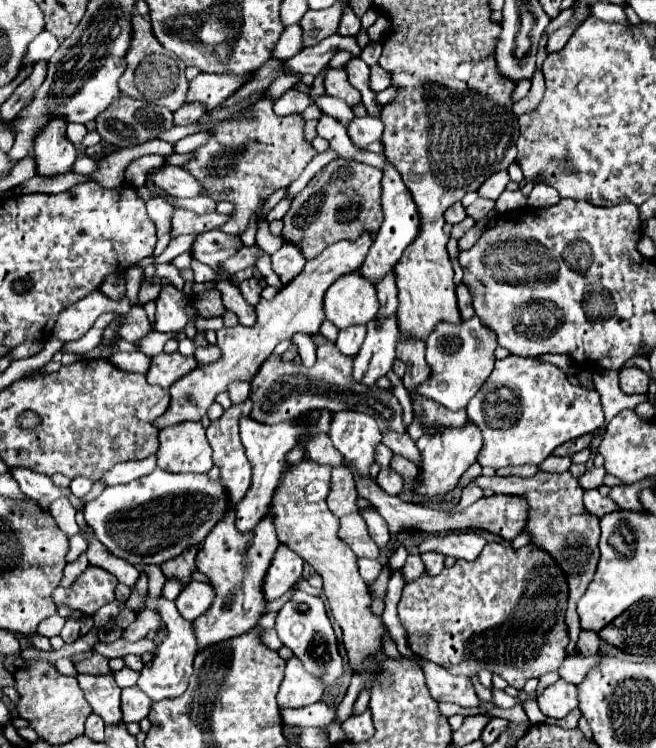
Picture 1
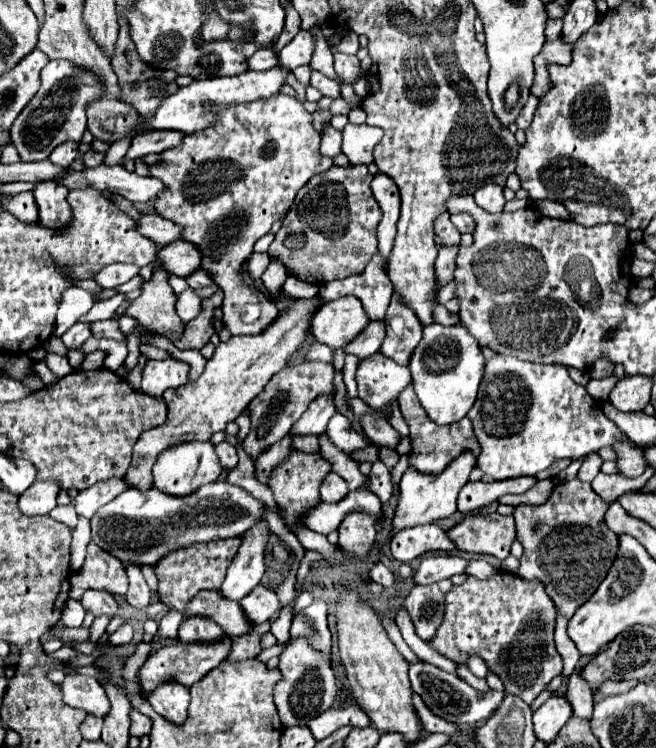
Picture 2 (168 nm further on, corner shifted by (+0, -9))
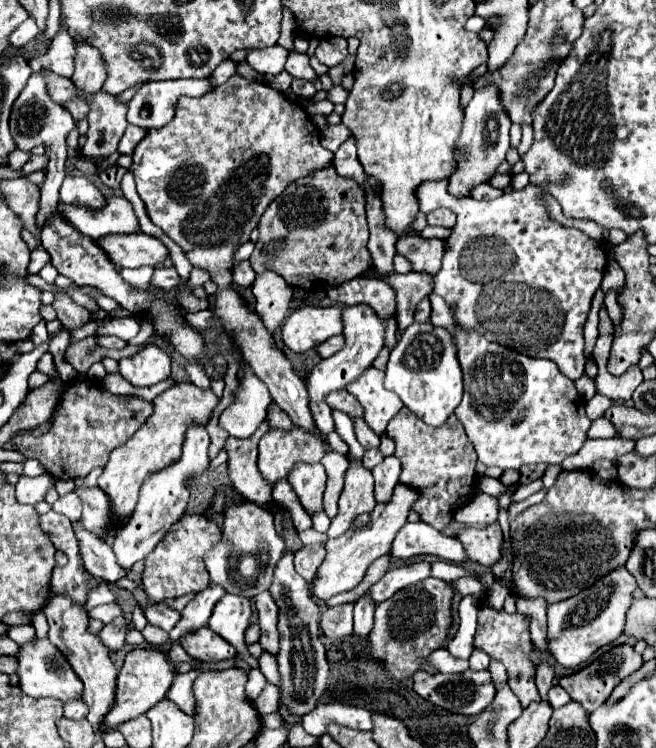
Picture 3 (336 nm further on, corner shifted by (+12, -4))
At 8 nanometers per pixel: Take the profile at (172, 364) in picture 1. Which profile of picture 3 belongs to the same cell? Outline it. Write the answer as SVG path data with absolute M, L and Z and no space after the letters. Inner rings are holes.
M148 344L136 356L120 360L120 374L132 386L154 386L170 376L170 358L156 344Z

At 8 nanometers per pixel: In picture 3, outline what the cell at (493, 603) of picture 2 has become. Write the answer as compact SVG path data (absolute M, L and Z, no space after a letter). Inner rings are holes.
M482 600L480 612L478 612L478 630L474 636L474 646L484 650L490 658L502 660L502 664L508 670L508 684L512 692L518 696L522 708L526 708L530 702L538 702L538 688L534 684L534 666L530 662L530 652L532 652L532 642L530 642L530 632L528 632L528 620L520 614L508 614L504 610L496 612L488 608L486 600Z

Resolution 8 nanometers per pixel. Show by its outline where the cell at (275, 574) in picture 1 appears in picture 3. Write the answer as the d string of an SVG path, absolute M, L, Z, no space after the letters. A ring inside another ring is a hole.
M224 594L218 604L214 606L214 612L210 616L208 626L228 640L236 650L246 652L244 646L244 630L248 628L252 614L252 602L244 600L244 596L232 596Z

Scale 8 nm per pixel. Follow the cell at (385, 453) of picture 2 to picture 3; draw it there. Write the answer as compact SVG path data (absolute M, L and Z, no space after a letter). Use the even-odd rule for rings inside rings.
M352 418L354 422L354 434L358 438L358 442L368 450L368 448L378 448L380 446L380 438L376 434L372 434L372 430L364 424L364 420L360 418Z

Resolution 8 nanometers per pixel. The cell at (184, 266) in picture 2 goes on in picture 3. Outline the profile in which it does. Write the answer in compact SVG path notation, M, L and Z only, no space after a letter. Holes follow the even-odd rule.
M142 232L102 236L100 240L96 240L96 244L118 268L158 266L168 256L166 246L158 238Z

